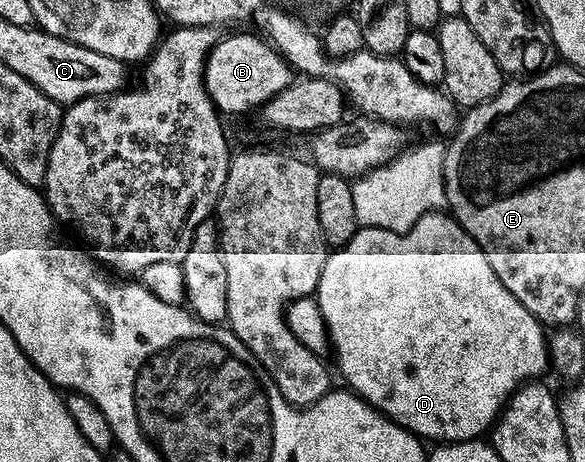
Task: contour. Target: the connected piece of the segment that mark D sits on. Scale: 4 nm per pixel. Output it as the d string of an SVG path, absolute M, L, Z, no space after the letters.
M427 211L426 214L417 216L413 226L397 238L400 240L393 247L392 239L394 235L391 231L383 231L377 227L360 227L349 237L347 243L329 250L328 260L319 264L320 276L316 278L314 298L328 330L331 350L336 350L336 367L344 378L343 386L421 440L465 443L467 439L480 439L483 431L485 430L485 434L497 418L508 396L525 381L540 377L544 367L546 371L549 366L545 328L540 320L528 312L526 305L522 305L522 301L518 301L518 297L514 297L514 293L510 293L510 289L506 289L506 285L498 281L484 252L461 229L451 214Z

